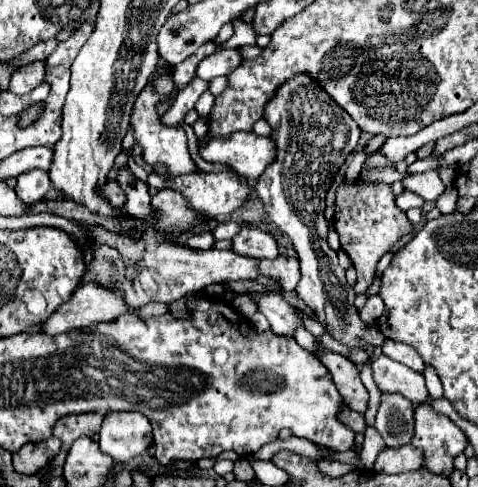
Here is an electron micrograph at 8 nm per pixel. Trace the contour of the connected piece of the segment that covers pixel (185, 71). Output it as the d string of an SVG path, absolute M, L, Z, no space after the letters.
M191 54L191 58L187 58L187 62L181 62L179 66L171 68L171 78L173 78L175 90L181 90L183 86L187 86L187 82L191 82L195 78L195 70L203 58L205 58L205 54Z

